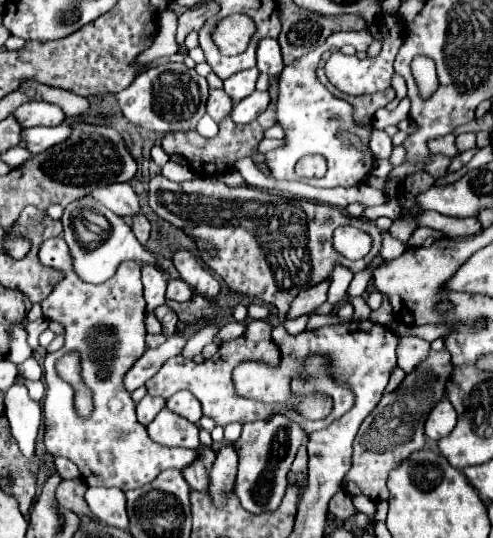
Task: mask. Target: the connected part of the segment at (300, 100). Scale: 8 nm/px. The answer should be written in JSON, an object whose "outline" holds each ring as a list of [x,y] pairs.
{"outline":[[[362,28],[360,32],[336,32],[332,34],[320,48],[314,52],[298,58],[290,66],[286,66],[278,78],[278,100],[276,100],[276,122],[284,128],[286,138],[284,146],[274,148],[264,154],[264,160],[272,172],[274,178],[278,180],[300,180],[294,174],[294,164],[306,156],[306,154],[322,154],[328,160],[328,174],[320,180],[316,180],[316,186],[320,188],[336,188],[336,186],[356,186],[364,180],[364,166],[366,166],[366,154],[358,150],[348,138],[338,138],[340,132],[350,132],[356,138],[360,138],[362,144],[368,146],[370,134],[372,134],[372,124],[360,124],[354,120],[354,108],[346,100],[338,100],[332,96],[324,84],[316,78],[316,68],[320,62],[322,52],[328,48],[342,48],[346,44],[352,44],[358,52],[366,52],[368,46],[372,44],[374,36],[370,34],[368,28]]]}

